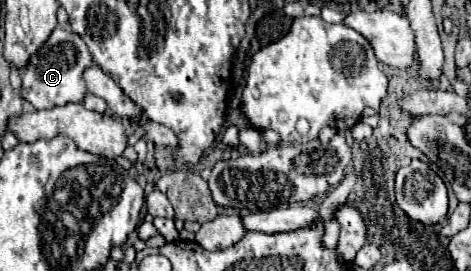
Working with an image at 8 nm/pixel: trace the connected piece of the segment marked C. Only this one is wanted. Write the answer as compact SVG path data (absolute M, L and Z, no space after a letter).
M57 27L47 43L39 49L39 53L29 61L23 71L23 89L21 97L27 99L35 109L53 109L57 105L81 103L87 95L87 87L83 81L83 71L93 65L93 57L81 39L81 35L73 31L65 31Z

